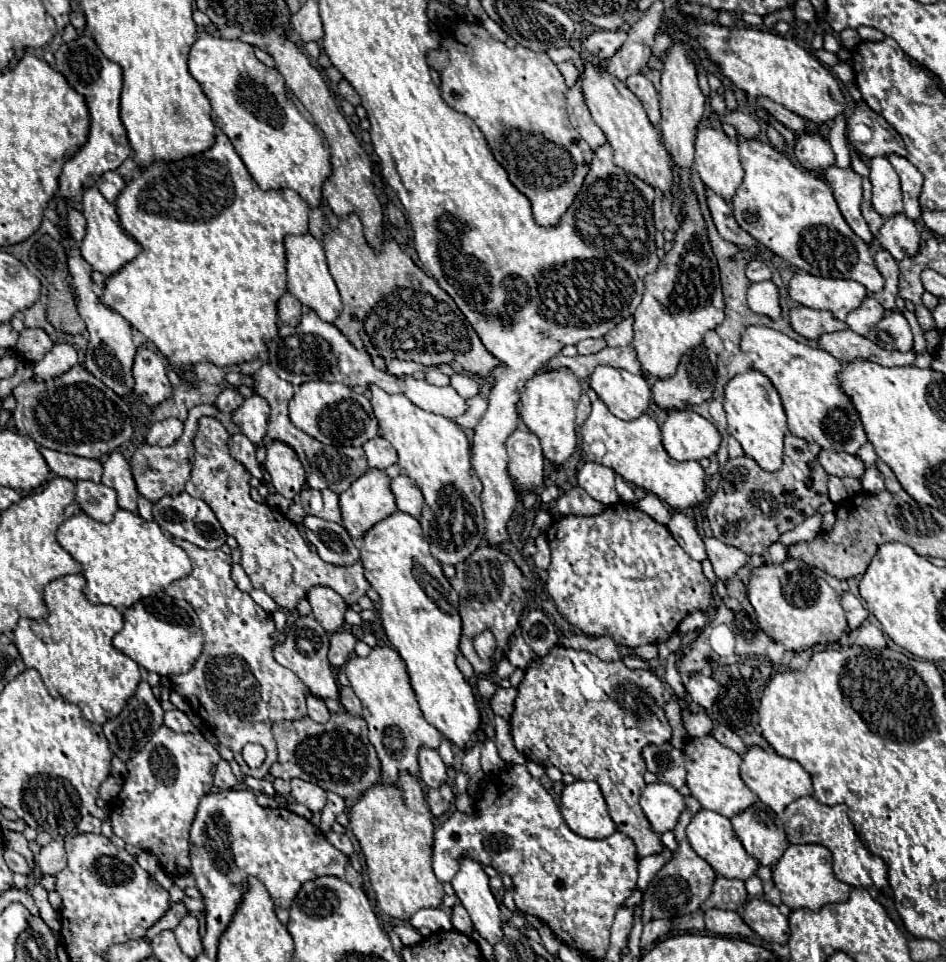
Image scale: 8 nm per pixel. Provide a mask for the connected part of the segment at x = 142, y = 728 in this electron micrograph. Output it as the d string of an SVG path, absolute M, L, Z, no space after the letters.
M141 681L137 691L135 691L135 695L129 699L127 707L117 717L113 717L111 721L107 721L103 725L103 733L109 739L111 751L115 755L119 755L121 761L127 761L129 757L133 757L151 739L151 733L155 733L155 729L159 729L163 725L163 713L165 711L159 705L159 701L153 697L149 683Z

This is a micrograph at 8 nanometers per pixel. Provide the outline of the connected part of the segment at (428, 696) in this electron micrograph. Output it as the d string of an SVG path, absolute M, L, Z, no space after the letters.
M395 511L385 517L363 535L361 543L365 579L381 595L383 629L407 665L425 719L465 749L479 727L479 709L471 685L455 665L461 635L459 595L443 575L439 561L429 553L419 521L409 513Z

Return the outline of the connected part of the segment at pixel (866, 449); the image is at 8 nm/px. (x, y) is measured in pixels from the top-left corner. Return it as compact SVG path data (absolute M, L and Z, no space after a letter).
M865 443L865 445L859 449L857 457L865 463L865 467L875 465L875 461L877 461L877 453L875 453L875 449L873 449L873 445L871 445L871 443Z

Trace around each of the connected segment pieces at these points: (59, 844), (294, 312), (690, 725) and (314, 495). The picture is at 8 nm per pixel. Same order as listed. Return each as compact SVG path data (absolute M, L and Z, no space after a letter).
M51 841L41 849L41 853L35 857L35 865L39 867L41 873L51 873L55 875L59 869L67 865L63 841Z
M285 293L281 299L279 299L279 319L285 323L285 325L299 325L301 321L301 313L303 313L303 307L299 303L299 299L295 299L291 293Z
M683 711L681 713L681 719L683 719L683 725L687 729L687 733L691 737L703 737L703 735L709 735L711 733L711 719L707 717L707 713L691 713L691 711Z
M303 489L301 491L301 507L315 517L323 517L327 521L341 523L341 509L339 509L339 495L325 489L325 491L315 491L315 489Z

